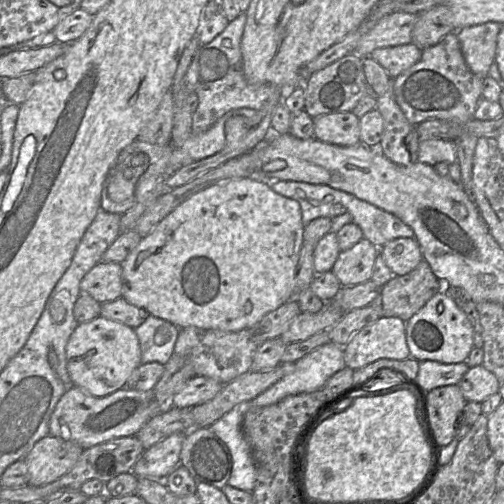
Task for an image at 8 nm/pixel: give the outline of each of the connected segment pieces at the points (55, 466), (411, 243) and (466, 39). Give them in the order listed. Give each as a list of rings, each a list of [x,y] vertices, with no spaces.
[[[47,434],[24,457],[28,467],[27,485],[38,487],[56,481],[71,470],[83,450],[72,441]]]
[[[415,237],[393,239],[379,248],[379,253],[393,276],[409,273],[423,260],[421,248]]]
[[[487,22],[454,31],[468,68],[479,78],[483,79],[488,75],[495,60],[501,26],[497,22]]]

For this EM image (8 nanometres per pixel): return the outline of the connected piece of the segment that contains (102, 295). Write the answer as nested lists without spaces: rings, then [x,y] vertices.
[[[99,262],[81,280],[81,292],[90,294],[100,303],[109,302],[122,297],[122,266],[117,262]]]

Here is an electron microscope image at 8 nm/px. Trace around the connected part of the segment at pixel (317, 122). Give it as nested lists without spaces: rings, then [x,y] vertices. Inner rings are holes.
[[[352,111],[313,118],[315,138],[329,144],[353,146],[361,143],[359,118]]]

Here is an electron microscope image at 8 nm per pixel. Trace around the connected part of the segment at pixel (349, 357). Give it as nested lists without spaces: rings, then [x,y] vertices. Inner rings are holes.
[[[381,317],[353,334],[343,347],[345,365],[353,370],[386,358],[410,357],[406,341],[406,321],[398,317]]]

